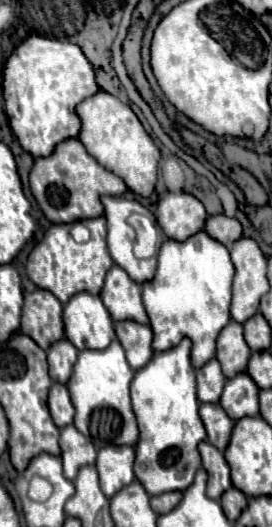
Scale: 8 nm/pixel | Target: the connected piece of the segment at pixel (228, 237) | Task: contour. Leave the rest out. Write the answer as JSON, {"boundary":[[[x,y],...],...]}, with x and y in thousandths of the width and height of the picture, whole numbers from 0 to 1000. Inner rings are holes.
{"boundary":[[[820,406],[805,410],[768,410],[761,414],[761,429],[754,440],[790,452],[798,459],[813,459],[820,467],[849,467],[857,459],[871,459],[893,448],[893,433],[864,414],[835,414]]]}

